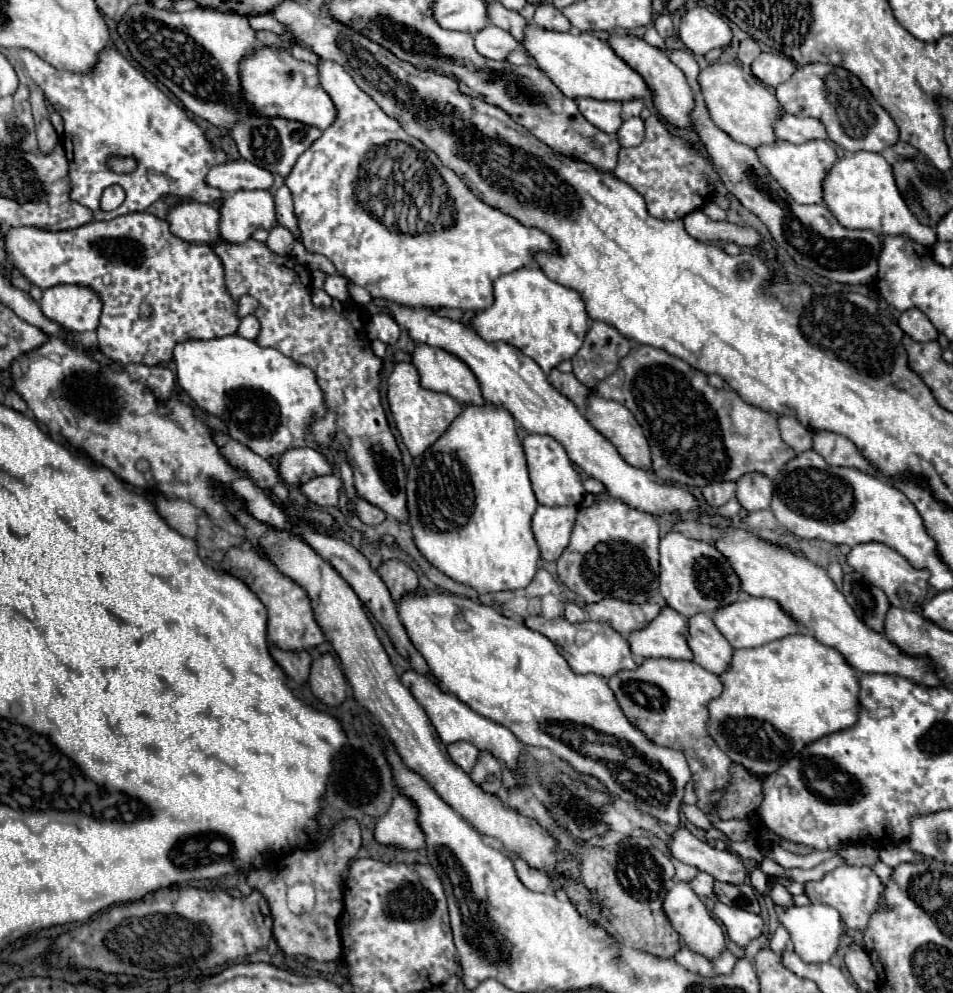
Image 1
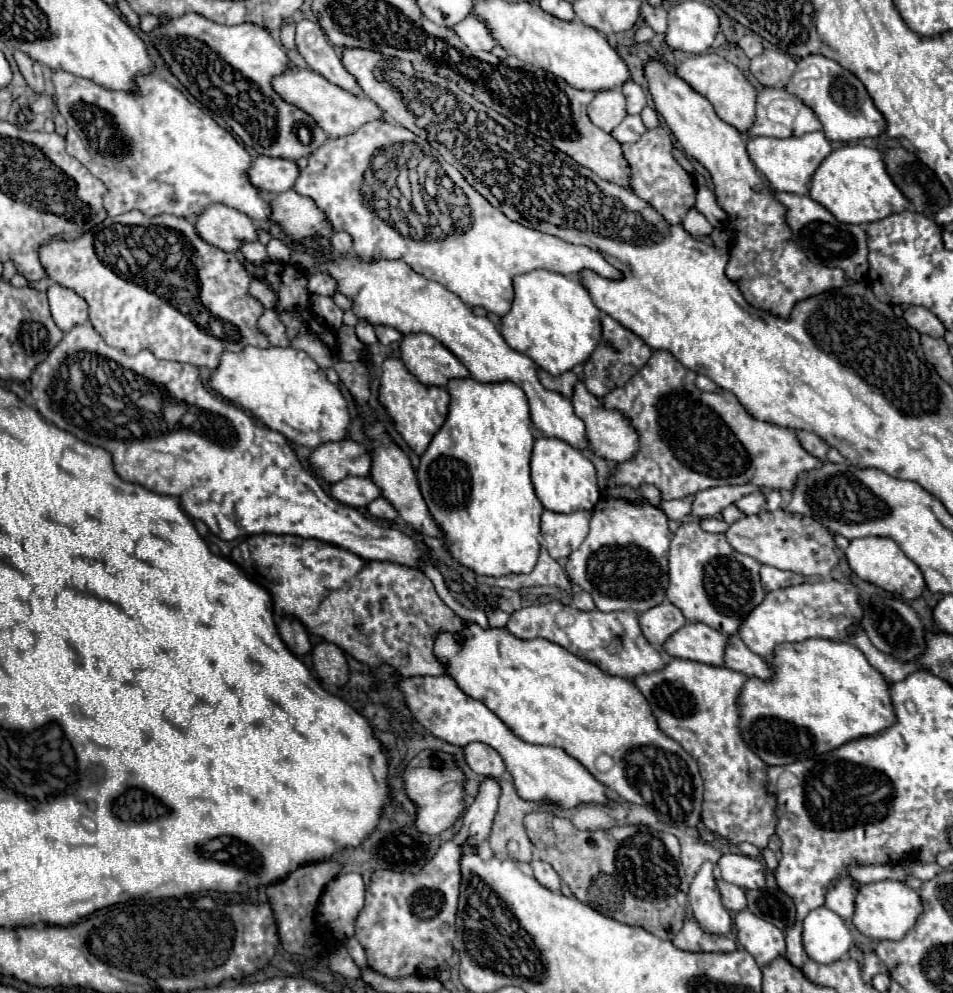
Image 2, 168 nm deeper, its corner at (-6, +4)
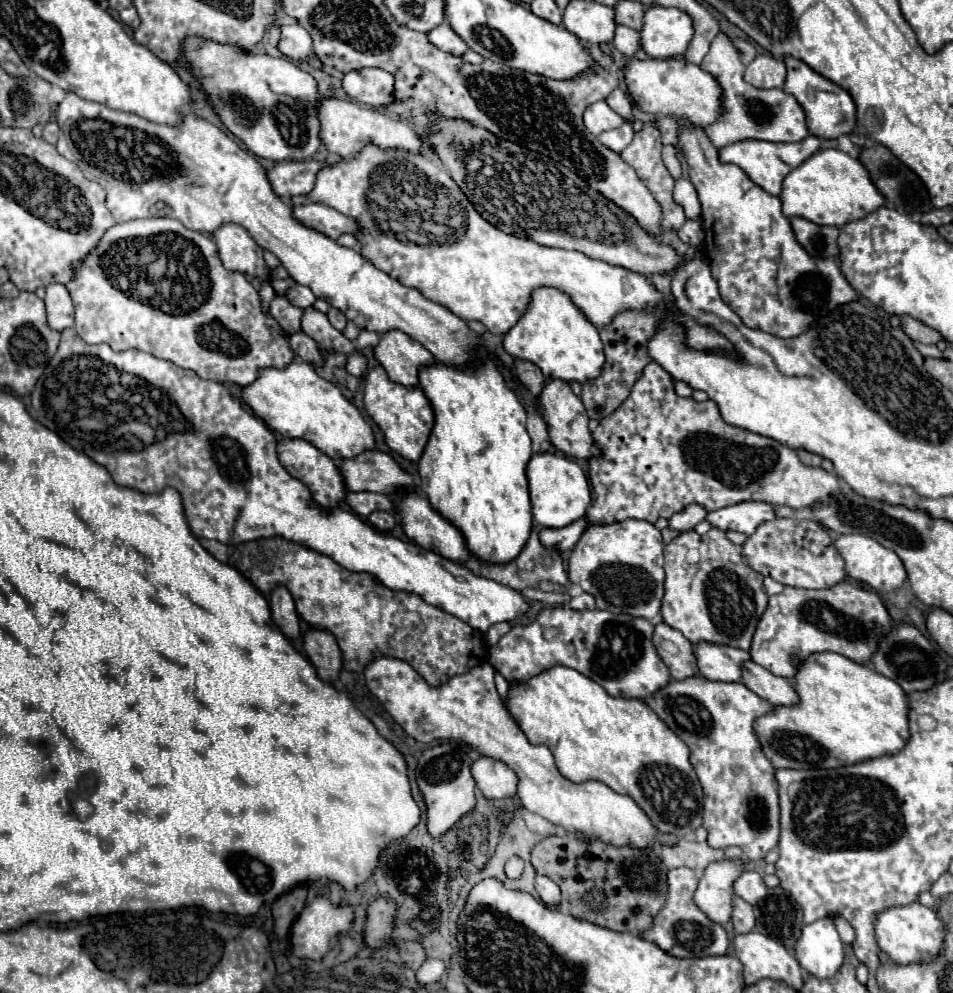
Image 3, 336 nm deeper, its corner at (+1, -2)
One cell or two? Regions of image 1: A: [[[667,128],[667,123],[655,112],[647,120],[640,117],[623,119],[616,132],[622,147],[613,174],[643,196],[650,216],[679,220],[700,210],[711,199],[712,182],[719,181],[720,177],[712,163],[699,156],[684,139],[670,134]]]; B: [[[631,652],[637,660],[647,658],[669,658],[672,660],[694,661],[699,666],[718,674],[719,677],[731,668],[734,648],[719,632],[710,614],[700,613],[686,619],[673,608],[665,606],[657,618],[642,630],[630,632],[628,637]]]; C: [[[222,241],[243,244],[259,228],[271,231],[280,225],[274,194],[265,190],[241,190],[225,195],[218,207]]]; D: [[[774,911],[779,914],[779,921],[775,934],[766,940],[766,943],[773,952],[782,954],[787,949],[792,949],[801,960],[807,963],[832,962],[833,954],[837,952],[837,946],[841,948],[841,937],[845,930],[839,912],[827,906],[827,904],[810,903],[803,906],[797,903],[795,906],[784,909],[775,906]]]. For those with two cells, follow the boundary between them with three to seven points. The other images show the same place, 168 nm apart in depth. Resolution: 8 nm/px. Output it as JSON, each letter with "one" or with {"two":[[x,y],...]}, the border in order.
{"A":{"two":[[644,120],[644,136],[640,142],[633,146],[621,147]]},"B":{"two":[[687,619],[687,642],[694,660]]},"C":"one","D":{"two":[[778,924],[781,924],[788,932],[791,947]]}}

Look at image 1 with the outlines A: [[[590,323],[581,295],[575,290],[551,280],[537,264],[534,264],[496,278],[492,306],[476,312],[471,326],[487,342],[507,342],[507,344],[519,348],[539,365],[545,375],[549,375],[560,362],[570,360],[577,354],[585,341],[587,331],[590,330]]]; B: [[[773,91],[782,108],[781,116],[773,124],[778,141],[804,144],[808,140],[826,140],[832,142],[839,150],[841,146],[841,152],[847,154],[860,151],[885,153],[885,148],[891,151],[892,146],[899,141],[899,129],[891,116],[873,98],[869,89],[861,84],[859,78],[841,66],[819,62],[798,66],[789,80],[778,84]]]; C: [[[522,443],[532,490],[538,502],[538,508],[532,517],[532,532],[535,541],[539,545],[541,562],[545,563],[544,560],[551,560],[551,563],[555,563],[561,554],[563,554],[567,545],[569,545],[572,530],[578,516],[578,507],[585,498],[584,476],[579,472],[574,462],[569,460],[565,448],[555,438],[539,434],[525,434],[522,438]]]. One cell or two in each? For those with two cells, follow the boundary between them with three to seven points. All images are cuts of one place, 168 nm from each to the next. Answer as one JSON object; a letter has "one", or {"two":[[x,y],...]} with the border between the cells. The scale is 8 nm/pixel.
{"A":"one","B":{"two":[[782,111],[818,119],[824,125],[826,136],[829,140]]},"C":{"two":[[538,505],[558,506],[571,504],[577,507]]}}

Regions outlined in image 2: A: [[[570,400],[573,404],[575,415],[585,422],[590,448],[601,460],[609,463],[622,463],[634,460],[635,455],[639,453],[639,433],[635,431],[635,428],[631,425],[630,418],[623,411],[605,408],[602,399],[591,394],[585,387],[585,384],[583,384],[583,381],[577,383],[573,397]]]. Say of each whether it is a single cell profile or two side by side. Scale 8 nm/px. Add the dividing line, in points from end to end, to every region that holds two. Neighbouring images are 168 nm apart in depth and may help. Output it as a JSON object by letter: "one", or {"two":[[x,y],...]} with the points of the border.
{"A":"one"}

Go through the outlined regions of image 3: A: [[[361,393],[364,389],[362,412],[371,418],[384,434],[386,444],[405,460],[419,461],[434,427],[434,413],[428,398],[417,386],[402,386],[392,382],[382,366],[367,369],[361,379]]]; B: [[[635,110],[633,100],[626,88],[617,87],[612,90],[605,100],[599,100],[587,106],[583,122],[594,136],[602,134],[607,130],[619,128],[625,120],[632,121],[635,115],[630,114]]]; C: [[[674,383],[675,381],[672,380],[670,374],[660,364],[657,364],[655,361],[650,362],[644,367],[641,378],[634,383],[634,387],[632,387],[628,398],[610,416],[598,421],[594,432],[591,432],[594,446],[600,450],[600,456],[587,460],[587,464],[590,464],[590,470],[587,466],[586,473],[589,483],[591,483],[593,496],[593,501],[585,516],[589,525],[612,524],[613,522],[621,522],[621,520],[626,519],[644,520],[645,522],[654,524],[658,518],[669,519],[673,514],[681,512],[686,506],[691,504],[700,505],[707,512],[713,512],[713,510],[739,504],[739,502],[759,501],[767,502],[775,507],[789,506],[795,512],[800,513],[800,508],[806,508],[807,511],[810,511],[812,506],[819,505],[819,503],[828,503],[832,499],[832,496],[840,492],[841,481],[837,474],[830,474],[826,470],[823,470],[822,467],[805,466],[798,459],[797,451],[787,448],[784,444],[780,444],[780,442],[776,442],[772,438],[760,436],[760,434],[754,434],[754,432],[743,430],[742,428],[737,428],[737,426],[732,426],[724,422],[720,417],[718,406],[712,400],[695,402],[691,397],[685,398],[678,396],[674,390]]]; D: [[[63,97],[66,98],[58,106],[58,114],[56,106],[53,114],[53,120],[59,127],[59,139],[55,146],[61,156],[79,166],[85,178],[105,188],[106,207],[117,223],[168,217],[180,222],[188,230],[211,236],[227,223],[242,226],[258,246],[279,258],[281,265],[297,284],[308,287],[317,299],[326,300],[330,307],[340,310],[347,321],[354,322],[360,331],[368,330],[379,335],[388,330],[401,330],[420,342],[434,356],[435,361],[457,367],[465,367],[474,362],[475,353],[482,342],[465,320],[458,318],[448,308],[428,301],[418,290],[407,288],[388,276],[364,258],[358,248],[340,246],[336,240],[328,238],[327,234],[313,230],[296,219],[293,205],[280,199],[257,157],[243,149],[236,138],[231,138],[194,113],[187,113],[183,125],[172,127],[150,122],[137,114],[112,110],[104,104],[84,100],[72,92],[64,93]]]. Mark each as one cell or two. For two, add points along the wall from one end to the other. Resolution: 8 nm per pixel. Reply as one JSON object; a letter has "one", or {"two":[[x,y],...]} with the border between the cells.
{"A":"one","B":{"two":[[604,101],[615,111],[625,119]]},"C":"one","D":"one"}

